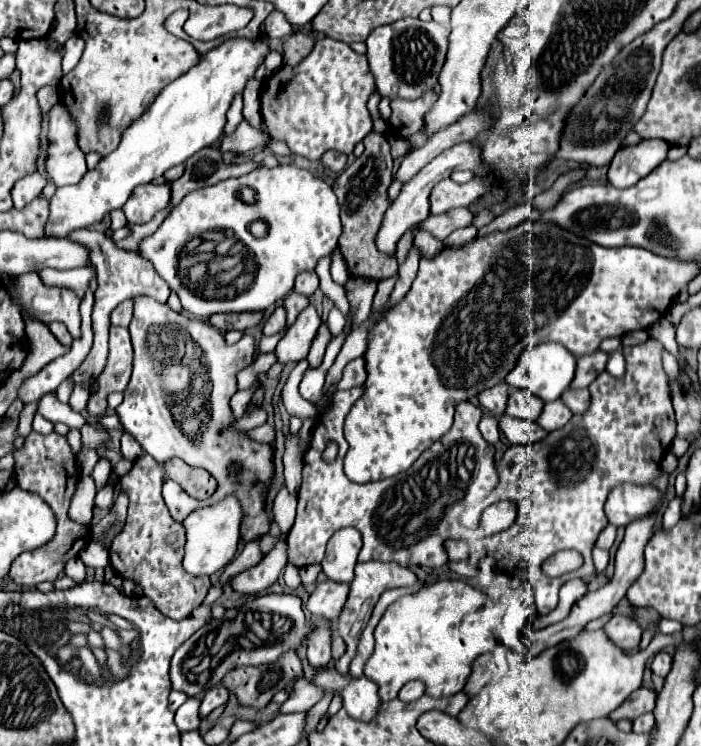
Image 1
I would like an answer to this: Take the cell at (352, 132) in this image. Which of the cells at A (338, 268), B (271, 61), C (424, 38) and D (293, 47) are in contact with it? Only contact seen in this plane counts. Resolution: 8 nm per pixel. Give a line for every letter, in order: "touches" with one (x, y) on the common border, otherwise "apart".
A: apart
B: touches (272, 74)
C: touches (371, 72)
D: touches (303, 59)

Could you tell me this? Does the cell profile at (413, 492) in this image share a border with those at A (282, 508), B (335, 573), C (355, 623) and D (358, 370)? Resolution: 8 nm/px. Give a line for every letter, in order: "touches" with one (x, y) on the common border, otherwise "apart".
A: touches (295, 513)
B: touches (341, 529)
C: touches (385, 561)
D: touches (349, 387)

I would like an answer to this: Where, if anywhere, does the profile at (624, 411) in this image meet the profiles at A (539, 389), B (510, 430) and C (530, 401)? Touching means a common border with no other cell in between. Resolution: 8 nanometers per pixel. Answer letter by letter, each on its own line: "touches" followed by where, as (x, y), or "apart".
A: apart
B: touches (531, 443)
C: apart

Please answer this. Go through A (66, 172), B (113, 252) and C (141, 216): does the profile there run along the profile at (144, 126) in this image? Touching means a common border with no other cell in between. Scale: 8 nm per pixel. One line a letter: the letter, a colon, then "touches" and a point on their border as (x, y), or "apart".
A: touches (74, 183)
B: touches (79, 228)
C: touches (132, 192)

